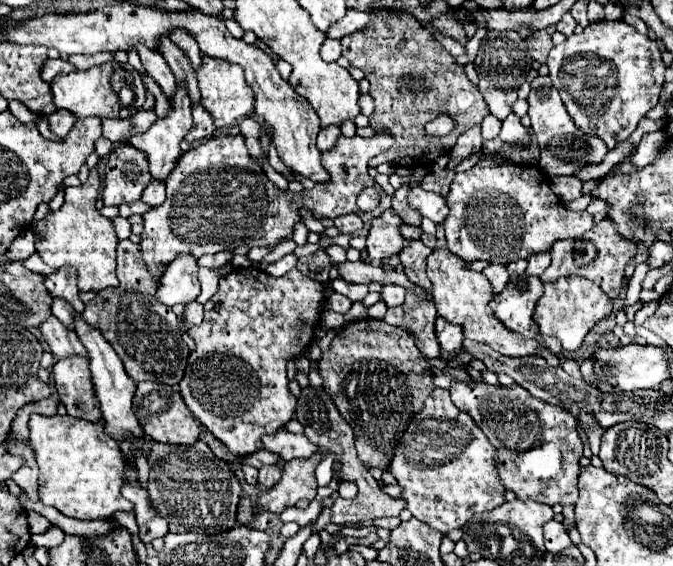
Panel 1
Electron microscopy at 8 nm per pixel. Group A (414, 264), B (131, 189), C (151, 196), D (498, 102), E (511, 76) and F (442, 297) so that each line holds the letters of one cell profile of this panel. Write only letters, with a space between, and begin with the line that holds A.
A
B
C
D E
F

